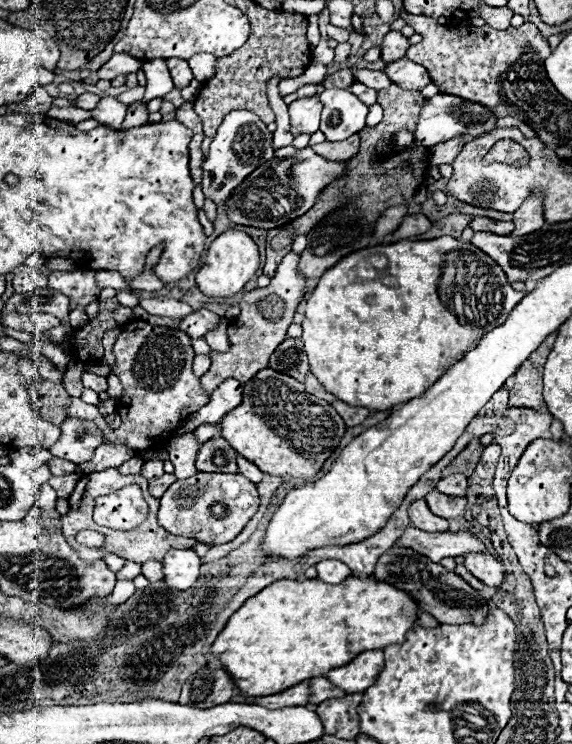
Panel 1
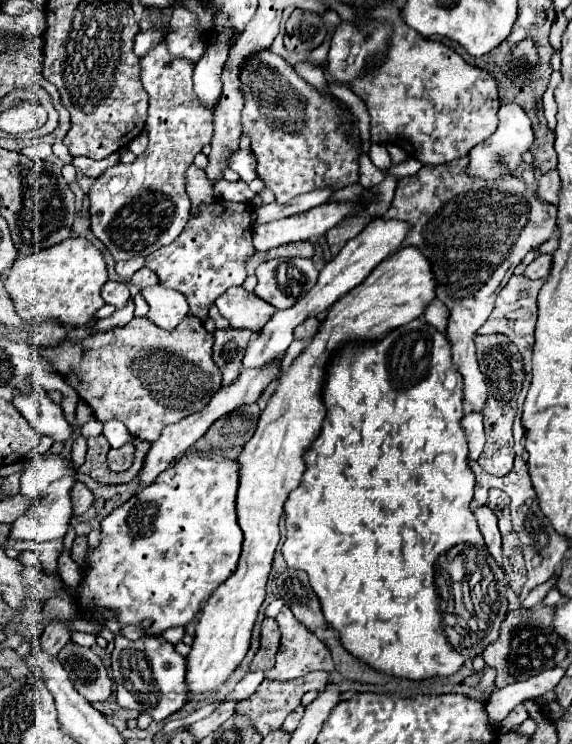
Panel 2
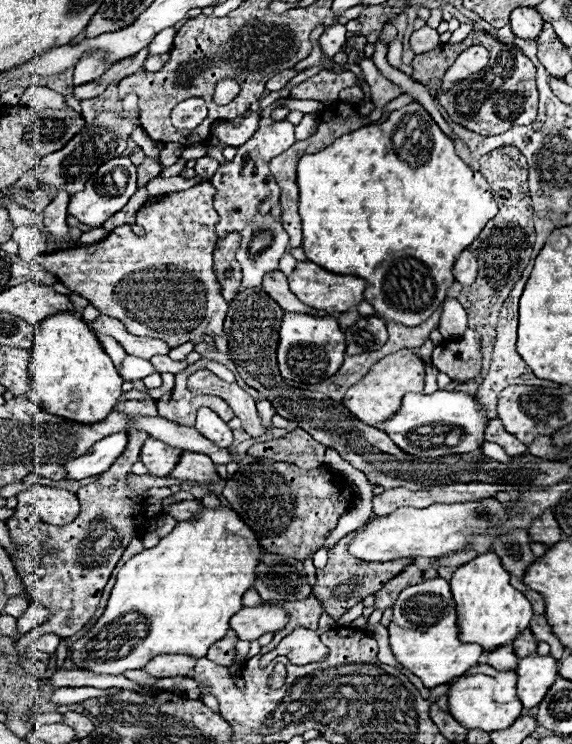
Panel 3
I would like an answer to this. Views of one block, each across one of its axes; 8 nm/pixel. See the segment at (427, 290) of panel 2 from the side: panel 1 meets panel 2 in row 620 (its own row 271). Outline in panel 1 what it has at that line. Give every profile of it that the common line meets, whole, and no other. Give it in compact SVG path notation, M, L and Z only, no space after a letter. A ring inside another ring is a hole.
M226 230L210 244L204 262L200 264L200 270L196 272L196 284L210 298L234 296L236 292L244 288L248 280L254 278L258 264L260 264L260 254L258 254L258 246L254 244L254 240L246 232Z

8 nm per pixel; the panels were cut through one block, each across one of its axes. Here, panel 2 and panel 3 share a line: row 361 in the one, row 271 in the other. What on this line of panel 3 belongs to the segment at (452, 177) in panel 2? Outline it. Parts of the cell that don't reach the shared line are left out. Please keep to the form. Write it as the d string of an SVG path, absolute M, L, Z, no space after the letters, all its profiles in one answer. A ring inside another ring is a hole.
M464 250L456 264L454 264L454 278L456 282L460 282L462 286L470 286L474 280L476 280L476 272L478 272L478 264L476 264L476 258Z

